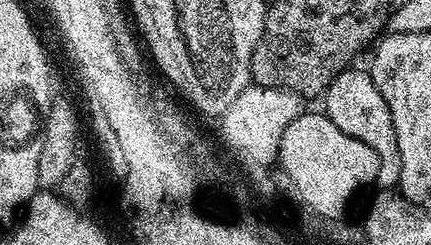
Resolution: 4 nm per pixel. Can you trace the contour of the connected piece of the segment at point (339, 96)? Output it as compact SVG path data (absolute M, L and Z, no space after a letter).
M346 68L334 78L323 95L323 112L335 124L335 128L347 132L347 136L355 136L355 140L363 140L375 156L379 156L379 172L376 185L381 188L393 188L401 180L401 161L399 160L399 140L395 136L395 124L391 120L391 112L387 108L387 100L383 100L379 88L375 88L375 80L364 69Z

